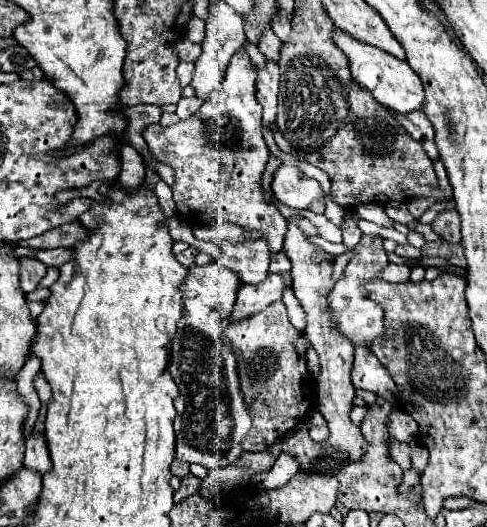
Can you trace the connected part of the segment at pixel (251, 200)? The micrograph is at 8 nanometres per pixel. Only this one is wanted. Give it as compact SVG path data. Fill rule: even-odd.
M240 48L240 50L232 56L232 62L230 62L230 66L228 66L228 74L226 74L226 90L224 90L224 92L216 92L216 94L212 94L212 96L210 96L210 98L202 104L202 108L212 108L212 116L206 116L204 112L198 112L198 114L194 114L192 118L182 120L182 122L178 122L178 124L174 124L174 126L168 126L168 128L166 128L166 126L160 126L160 124L150 124L150 126L146 126L146 128L144 128L142 136L144 136L146 144L148 144L148 148L152 150L154 158L156 158L156 160L160 160L160 162L166 162L166 164L174 170L176 184L172 186L172 194L174 194L174 202L176 202L176 206L178 206L178 216L180 216L186 224L196 226L196 224L208 224L208 222L212 222L214 218L224 218L224 220L228 220L228 222L232 222L232 224L236 224L236 226L244 228L244 232L246 232L246 234L248 234L248 232L258 232L258 234L260 234L260 238L264 238L264 240L268 242L268 246L270 246L270 250L272 250L272 252L280 252L280 250L282 250L282 244L284 244L284 234L286 234L288 224L286 224L284 216L278 212L278 208L276 208L276 206L266 204L266 202L264 202L264 198L262 198L260 178L262 178L264 166L266 166L266 162L268 162L270 150L268 150L268 146L266 146L266 142L264 142L264 138L262 138L262 108L260 108L260 104L256 102L254 92L256 92L256 76L254 76L254 72L252 72L252 60L248 58L246 50L244 50L244 48ZM222 128L228 128L228 132L234 132L234 136L226 140L226 138L224 138L224 136L226 136L226 134L224 134L226 130L222 130Z

